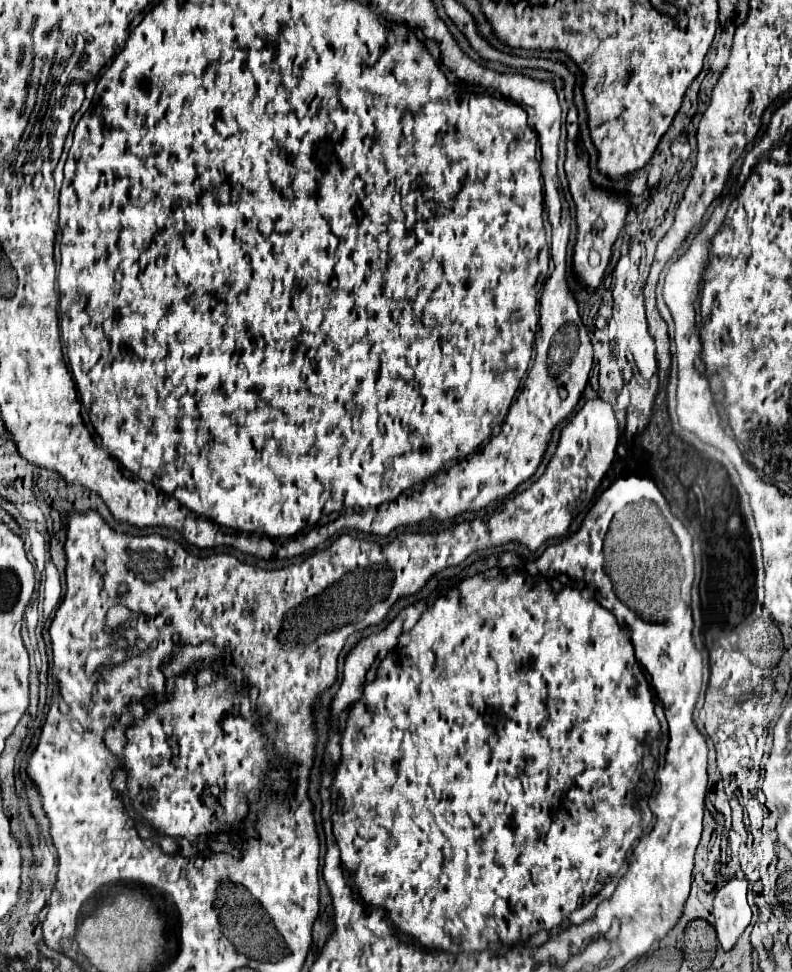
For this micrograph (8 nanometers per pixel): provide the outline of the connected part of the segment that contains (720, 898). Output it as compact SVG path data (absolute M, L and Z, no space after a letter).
M731 877L715 895L713 909L715 909L715 929L717 939L725 951L729 951L745 927L751 921L751 907L747 903L749 881Z

